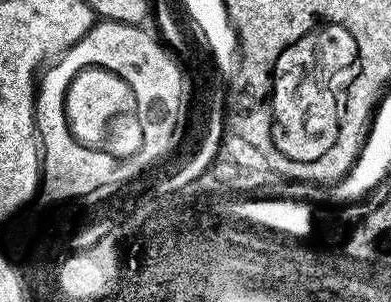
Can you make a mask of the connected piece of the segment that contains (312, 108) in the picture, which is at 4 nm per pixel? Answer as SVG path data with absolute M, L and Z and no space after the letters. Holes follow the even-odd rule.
M328 29L322 35L312 35L306 41L302 41L302 45L292 47L276 65L274 73L272 73L272 83L274 83L274 93L270 93L270 113L276 119L274 125L267 127L266 133L274 135L274 143L276 145L266 145L264 152L268 149L280 149L286 147L286 151L302 151L304 145L296 145L294 139L304 139L304 133L296 133L296 131L310 131L310 127L320 127L314 131L320 131L322 141L332 141L334 133L336 133L336 110L337 110L337 89L342 81L347 81L353 76L352 66L348 64L348 51L344 51L344 39L348 39L348 35L344 35L342 29ZM308 51L320 51L320 55L316 55L316 60L328 59L328 63L324 63L324 67L319 67L317 71L308 71L306 77L298 77L292 79L292 71L288 71L288 63L292 63L292 59L308 59ZM324 71L341 71L340 75L336 75L336 83L320 83L320 75ZM280 119L282 125L286 129L286 137L280 131Z

